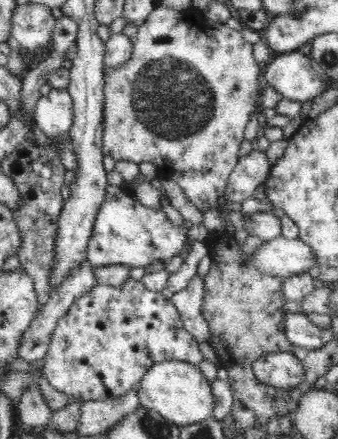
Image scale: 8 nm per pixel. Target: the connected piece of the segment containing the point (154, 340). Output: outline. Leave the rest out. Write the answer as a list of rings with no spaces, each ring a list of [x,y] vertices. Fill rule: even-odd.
[[[132,278],[118,287],[96,285],[75,299],[51,334],[51,343],[44,359],[43,375],[49,384],[57,391],[83,402],[106,400],[127,393],[139,386],[147,369],[154,364],[176,360],[197,365],[204,361],[198,341],[185,329],[173,301],[165,299],[161,292],[145,288],[141,280]]]

